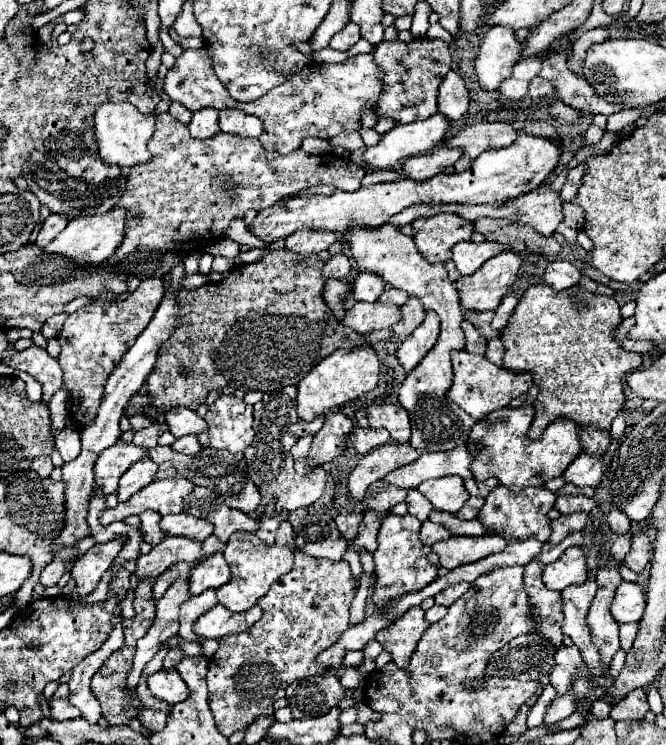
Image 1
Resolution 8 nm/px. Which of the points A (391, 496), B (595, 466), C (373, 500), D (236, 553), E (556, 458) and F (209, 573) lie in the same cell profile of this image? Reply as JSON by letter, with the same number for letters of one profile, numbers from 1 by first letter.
{"A":1,"B":2,"C":1,"D":3,"E":4,"F":5}

